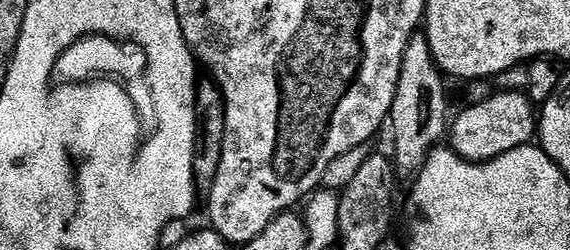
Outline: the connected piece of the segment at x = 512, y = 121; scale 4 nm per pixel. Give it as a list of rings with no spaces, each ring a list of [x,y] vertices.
[[[502,90],[494,92],[487,100],[479,104],[466,106],[455,120],[452,120],[449,129],[449,145],[459,157],[465,158],[475,164],[483,164],[494,158],[507,154],[509,150],[515,150],[519,146],[530,144],[537,135],[538,120],[534,102],[526,92],[520,90]]]

